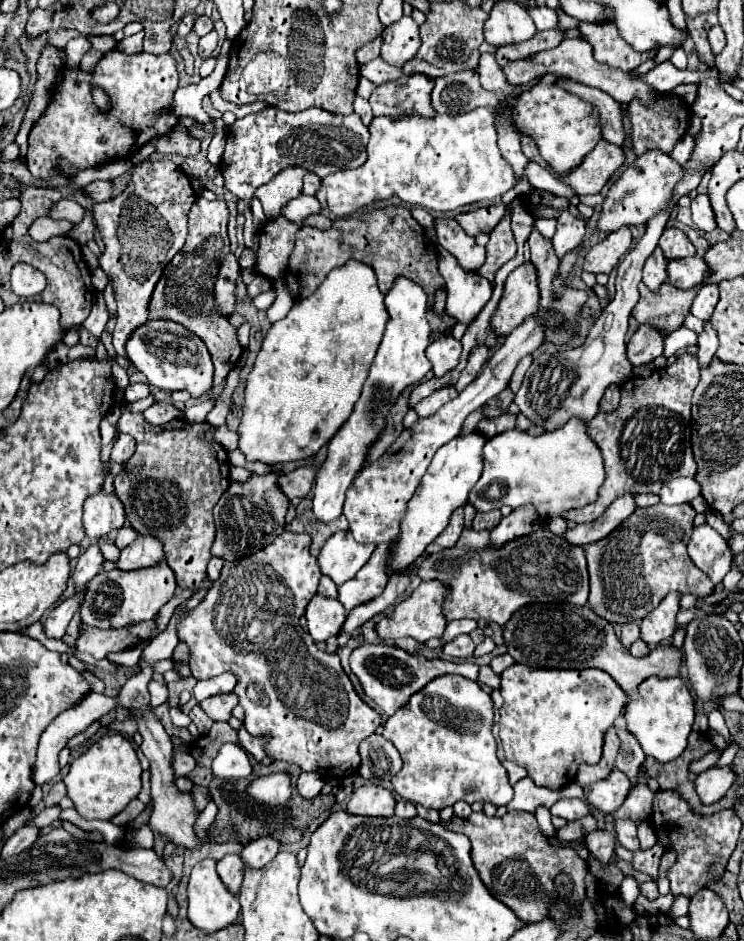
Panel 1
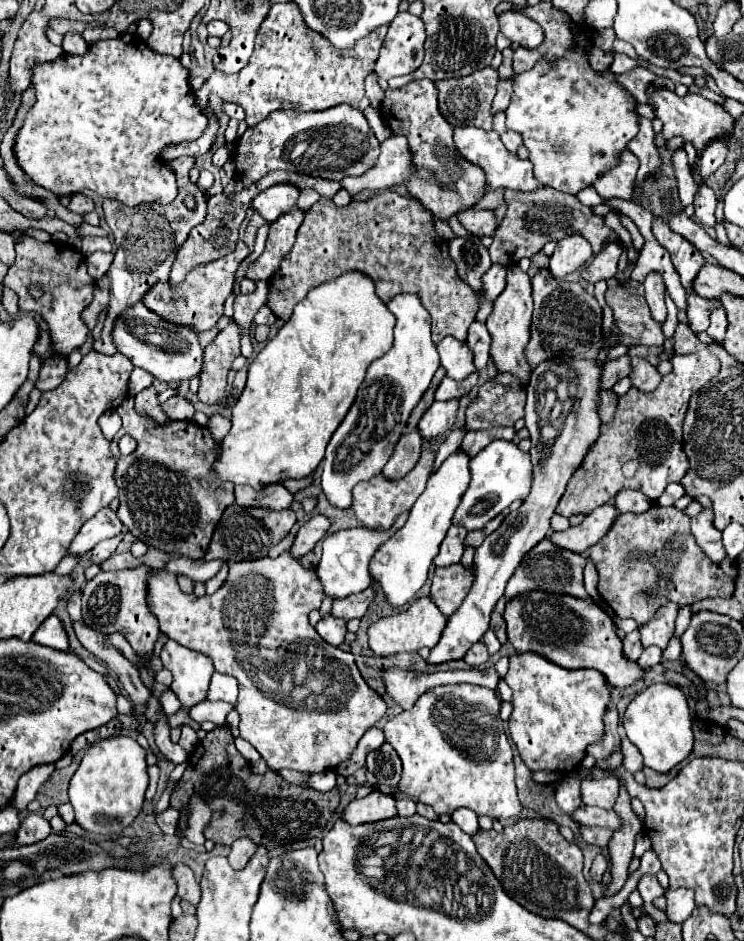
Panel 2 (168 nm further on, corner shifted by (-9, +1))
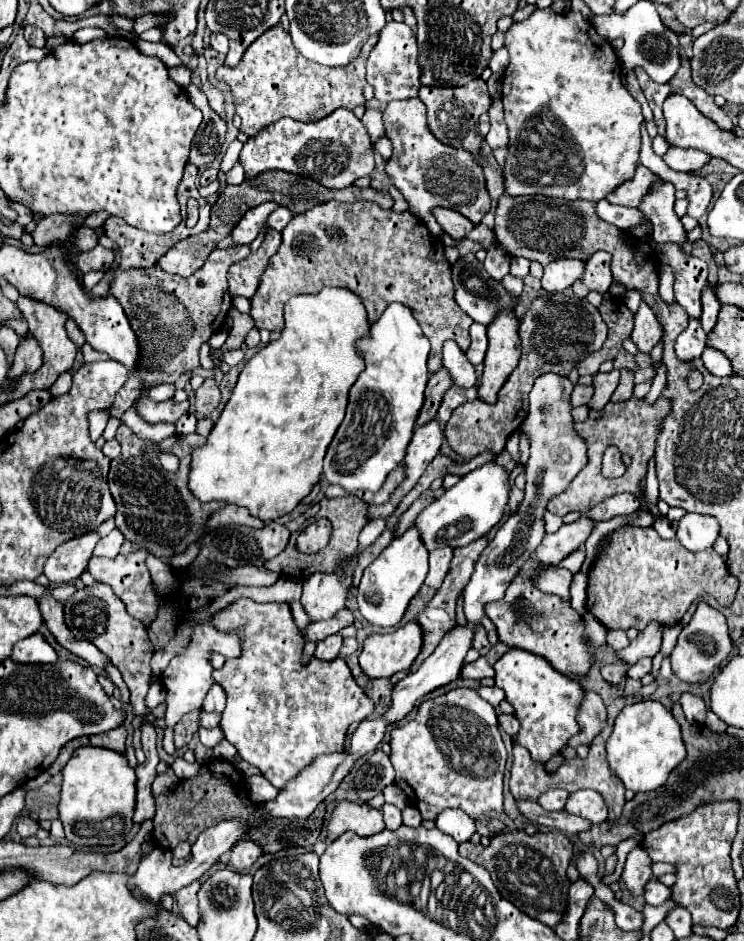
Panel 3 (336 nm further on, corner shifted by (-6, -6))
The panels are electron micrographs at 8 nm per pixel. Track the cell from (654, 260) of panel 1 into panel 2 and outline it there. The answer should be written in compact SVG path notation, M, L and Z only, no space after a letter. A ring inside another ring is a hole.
M651 271L651 273L647 275L643 287L645 287L645 301L647 301L647 305L649 305L651 317L653 317L657 323L663 323L665 317L667 317L667 309L665 309L665 301L663 301L665 283L663 283L661 273Z

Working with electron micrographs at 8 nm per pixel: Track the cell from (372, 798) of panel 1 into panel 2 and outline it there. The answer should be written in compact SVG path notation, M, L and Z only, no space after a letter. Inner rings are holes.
M373 791L363 799L353 799L345 807L341 819L345 819L349 825L363 825L363 823L373 823L373 821L383 821L395 815L397 815L395 797Z

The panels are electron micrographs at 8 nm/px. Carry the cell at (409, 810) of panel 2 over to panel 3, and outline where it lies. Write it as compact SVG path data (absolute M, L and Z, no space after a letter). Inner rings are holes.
M384 804L384 806L382 806L382 814L384 814L384 822L386 822L386 828L388 828L388 830L396 830L396 828L402 826L402 820L400 820L402 812L400 812L396 806Z

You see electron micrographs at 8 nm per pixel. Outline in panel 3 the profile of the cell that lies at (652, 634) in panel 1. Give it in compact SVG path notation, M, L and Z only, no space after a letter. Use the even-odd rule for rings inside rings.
M648 624L636 640L630 642L630 646L624 650L624 652L618 652L618 658L622 658L624 662L628 664L636 664L640 658L644 656L654 656L658 650L660 650L660 640L662 640L662 630L664 626L662 624Z

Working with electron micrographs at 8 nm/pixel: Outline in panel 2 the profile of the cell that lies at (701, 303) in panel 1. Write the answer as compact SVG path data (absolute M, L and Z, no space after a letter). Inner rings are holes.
M689 295L687 297L687 319L689 319L689 329L693 333L701 333L709 325L709 313L715 305L721 305L719 301L703 301L699 295Z

